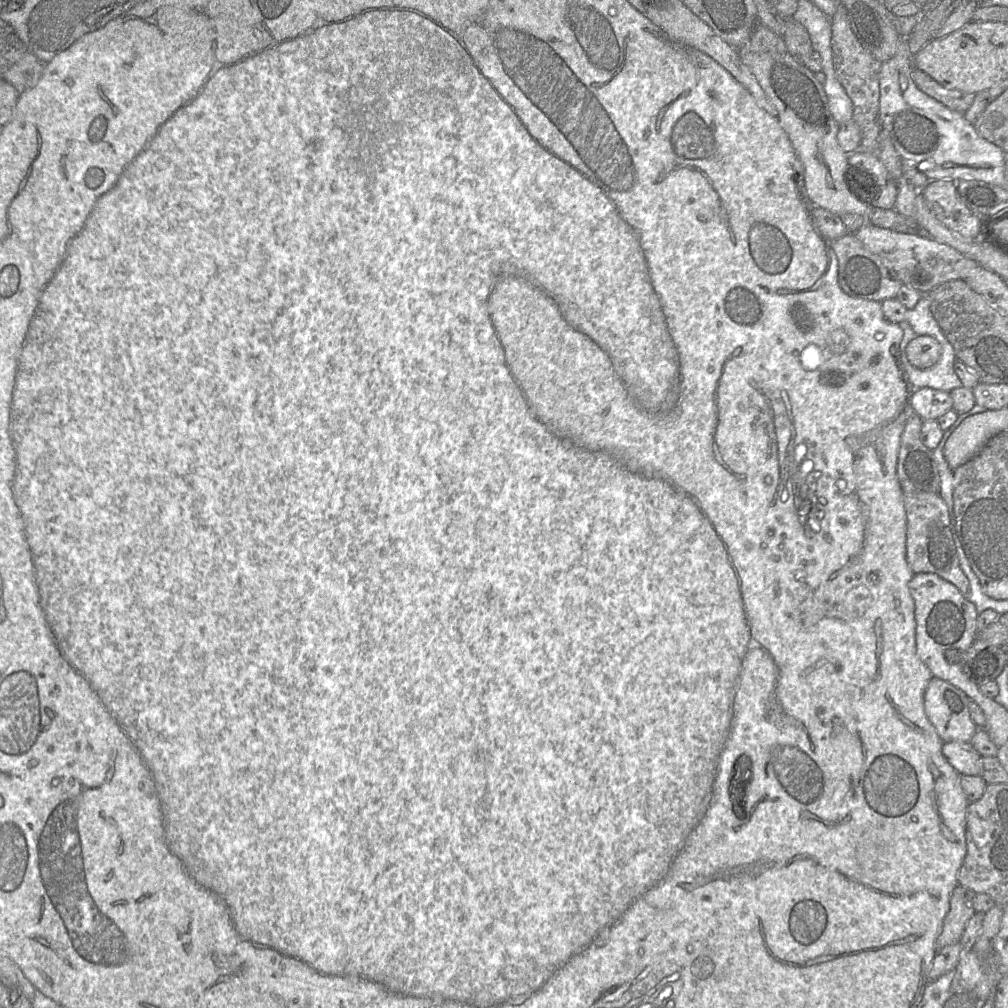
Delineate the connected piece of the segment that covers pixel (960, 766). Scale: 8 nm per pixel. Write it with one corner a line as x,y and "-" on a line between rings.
965,742
943,743
942,753
960,775
981,776
982,757

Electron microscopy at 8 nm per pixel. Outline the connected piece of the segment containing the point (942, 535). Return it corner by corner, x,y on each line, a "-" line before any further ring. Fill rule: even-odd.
936,493
904,494
906,512
906,559
914,574
933,573
950,582
963,595
970,591
969,580
964,574
950,529
946,503

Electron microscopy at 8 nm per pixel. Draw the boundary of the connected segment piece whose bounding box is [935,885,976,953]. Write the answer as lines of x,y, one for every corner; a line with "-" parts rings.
960,885
953,890
949,912
935,942
936,953
948,945
960,943
967,922
976,913
973,907
975,894
972,890

